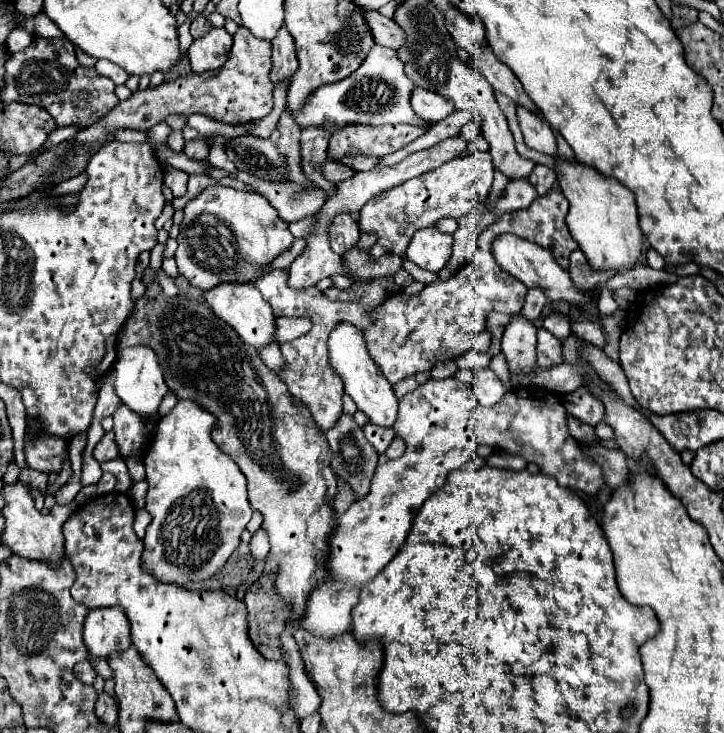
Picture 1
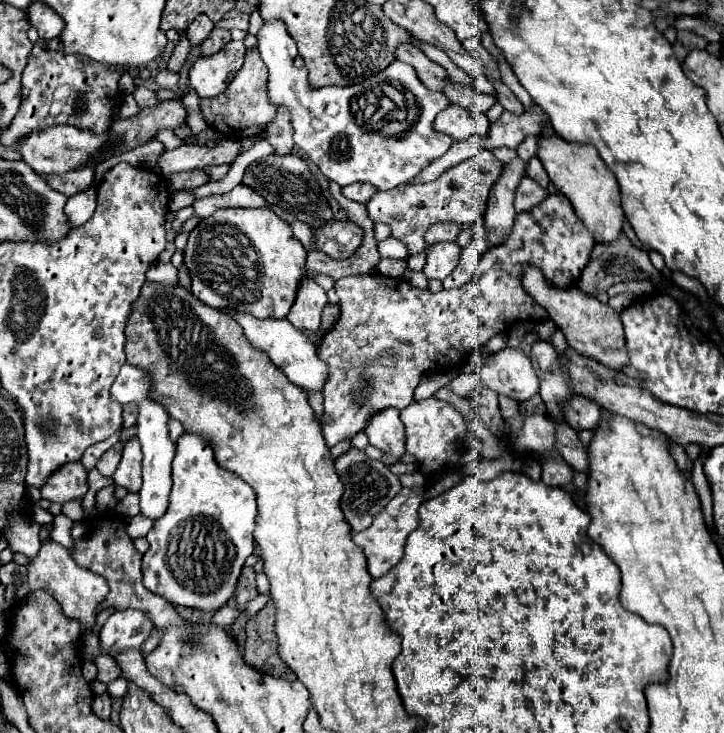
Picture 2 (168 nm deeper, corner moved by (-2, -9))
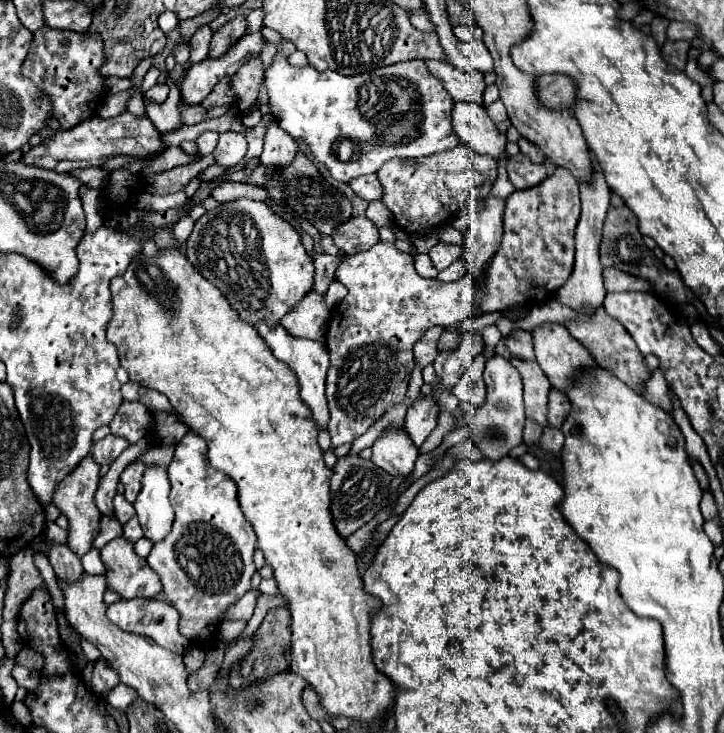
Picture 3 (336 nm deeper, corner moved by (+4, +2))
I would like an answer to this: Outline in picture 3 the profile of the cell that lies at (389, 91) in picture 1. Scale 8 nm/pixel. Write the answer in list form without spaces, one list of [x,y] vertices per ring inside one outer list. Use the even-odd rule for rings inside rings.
[[[283,40],[281,50],[277,50],[275,62],[265,72],[265,84],[269,90],[269,110],[277,118],[279,126],[293,136],[295,140],[303,140],[313,156],[325,164],[335,180],[349,182],[363,174],[373,174],[381,168],[383,162],[399,156],[399,158],[421,158],[431,156],[443,150],[451,150],[459,144],[459,136],[451,126],[451,110],[453,98],[447,98],[447,90],[443,84],[429,72],[425,60],[409,60],[389,68],[377,68],[359,76],[343,76],[333,70],[317,72],[313,66],[291,66],[287,56],[295,52],[293,44]],[[343,140],[353,142],[353,156],[343,162],[339,160],[337,148]]]

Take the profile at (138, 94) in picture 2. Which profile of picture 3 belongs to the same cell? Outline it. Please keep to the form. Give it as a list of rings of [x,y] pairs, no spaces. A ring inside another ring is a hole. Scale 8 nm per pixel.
[[[173,84],[173,94],[169,94],[169,98],[165,100],[165,106],[161,104],[153,104],[153,102],[147,102],[145,108],[147,108],[147,116],[153,120],[155,128],[159,132],[175,132],[183,126],[183,118],[181,118],[181,110],[179,110],[179,88]]]

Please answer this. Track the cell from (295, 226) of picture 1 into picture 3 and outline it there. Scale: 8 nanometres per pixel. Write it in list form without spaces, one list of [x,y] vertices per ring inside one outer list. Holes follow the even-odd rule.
[[[355,216],[353,220],[341,224],[333,234],[335,246],[345,250],[347,254],[359,254],[369,250],[379,242],[379,230],[369,218]]]

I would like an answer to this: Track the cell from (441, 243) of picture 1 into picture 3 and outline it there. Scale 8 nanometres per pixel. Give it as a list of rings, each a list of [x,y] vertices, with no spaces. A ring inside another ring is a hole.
[[[435,244],[431,250],[429,250],[429,258],[433,262],[433,266],[437,270],[443,270],[447,268],[451,262],[455,262],[459,256],[463,254],[463,246],[457,246],[457,244]]]

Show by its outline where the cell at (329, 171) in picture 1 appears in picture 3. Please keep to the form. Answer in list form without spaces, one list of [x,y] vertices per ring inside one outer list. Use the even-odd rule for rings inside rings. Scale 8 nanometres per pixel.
[[[367,174],[367,176],[361,176],[357,180],[351,180],[349,186],[353,188],[353,192],[361,198],[365,198],[367,202],[377,202],[381,200],[381,194],[383,194],[383,188],[381,188],[381,182],[377,180],[375,174]]]

